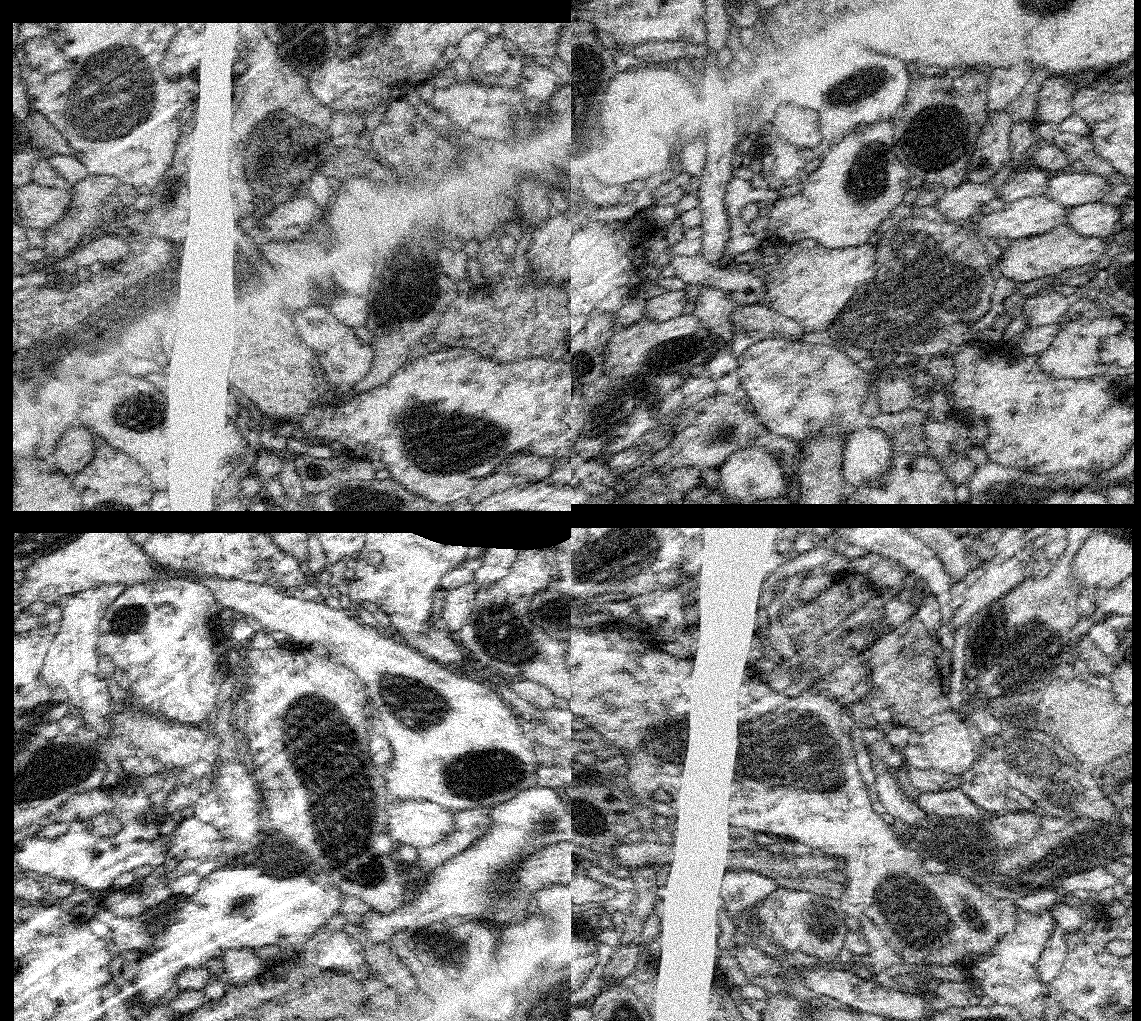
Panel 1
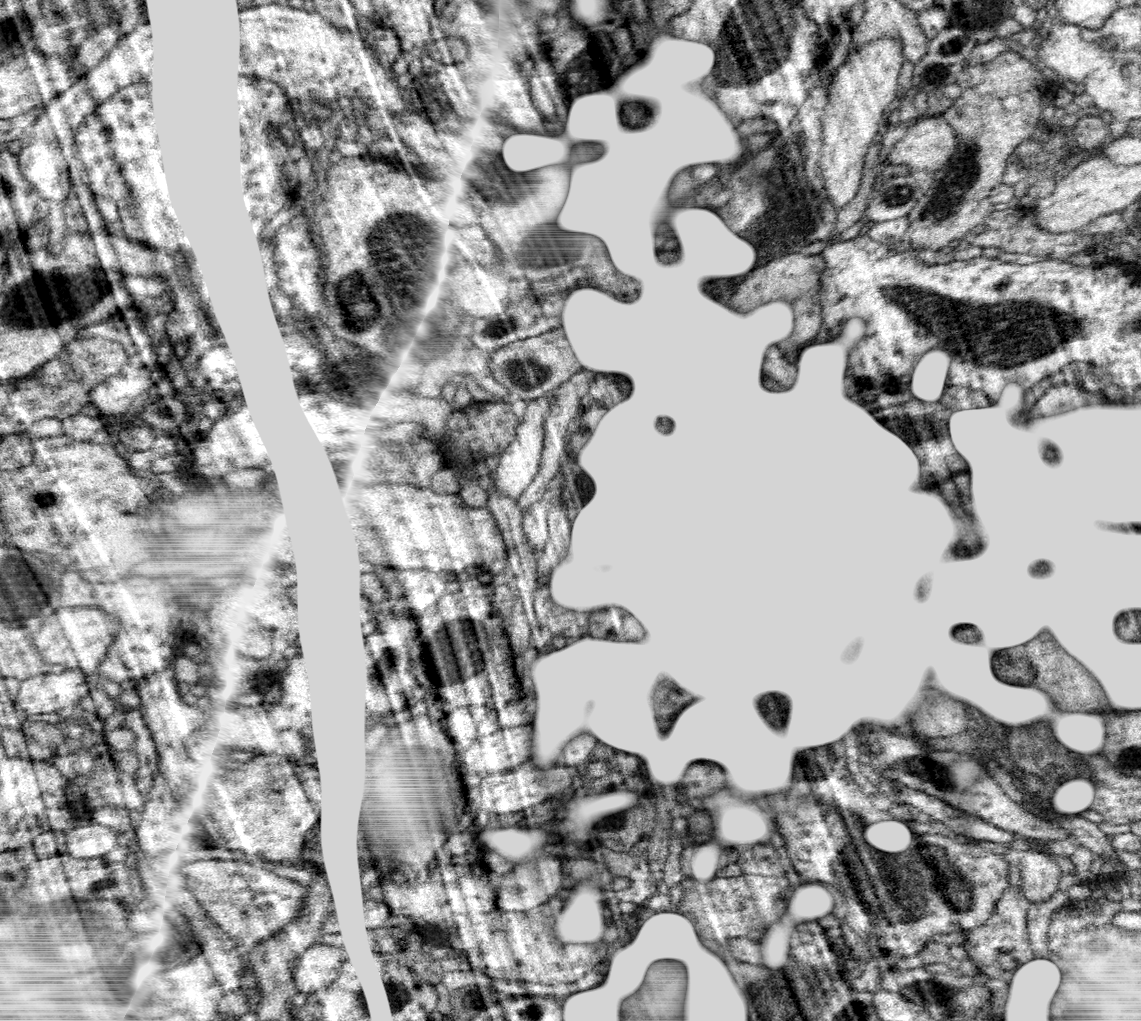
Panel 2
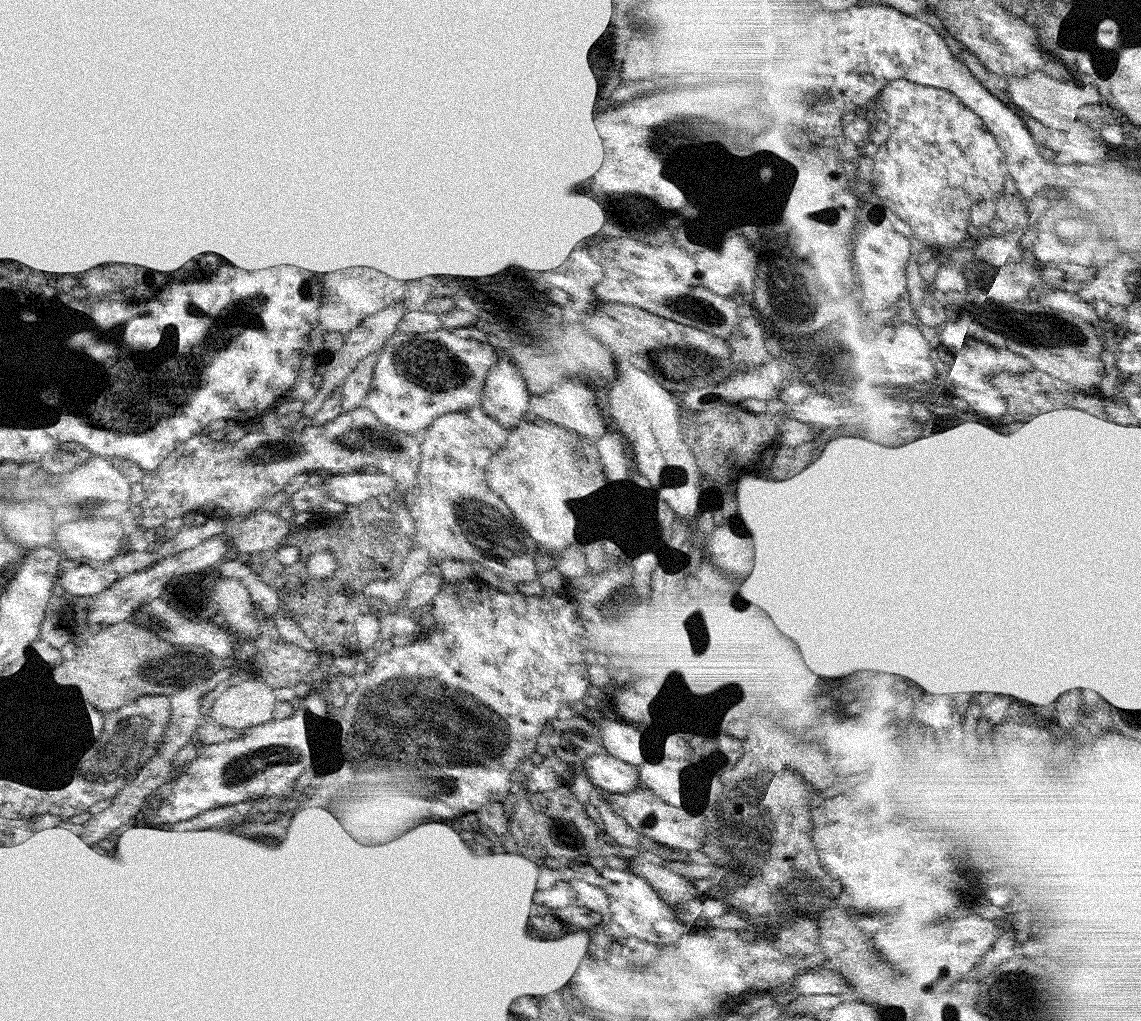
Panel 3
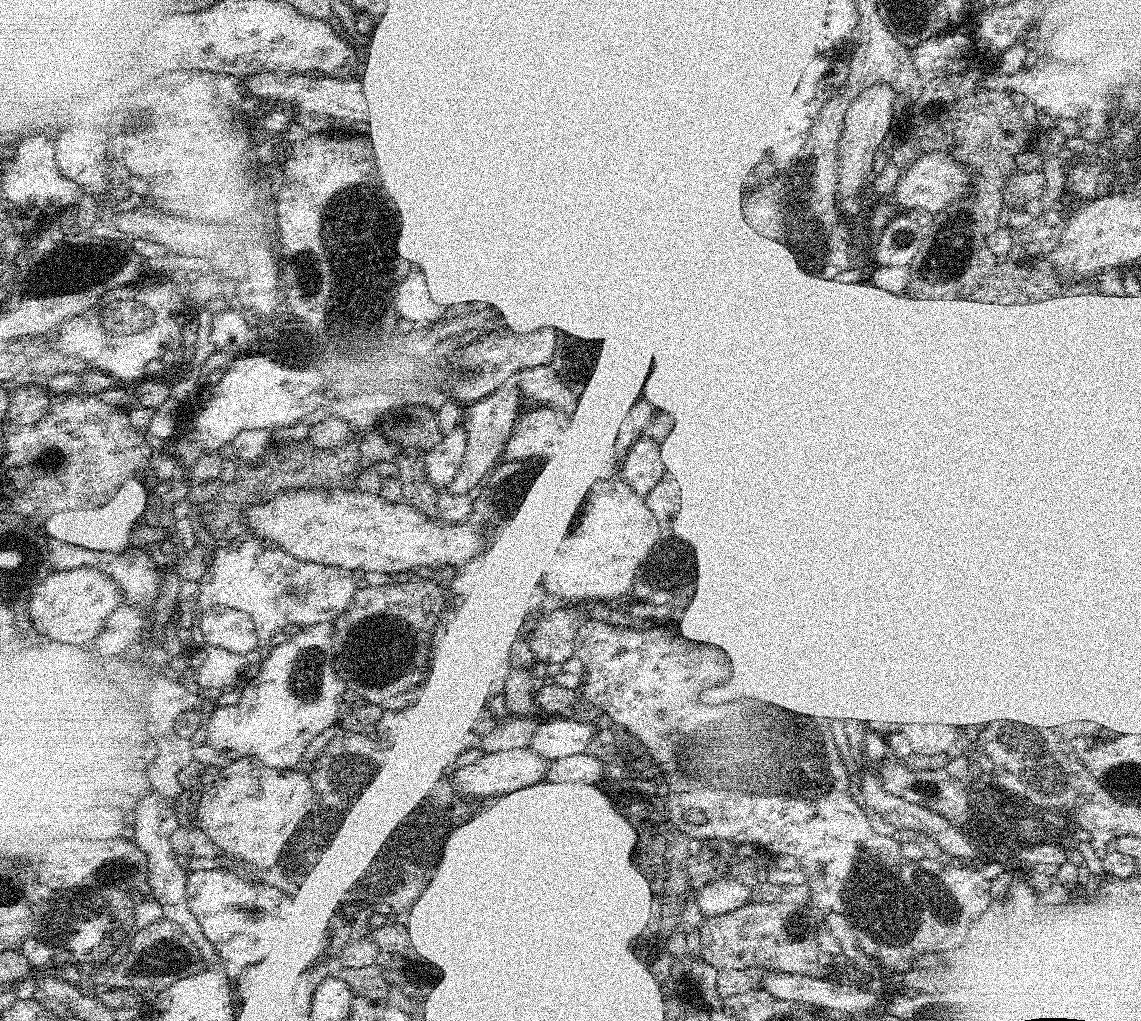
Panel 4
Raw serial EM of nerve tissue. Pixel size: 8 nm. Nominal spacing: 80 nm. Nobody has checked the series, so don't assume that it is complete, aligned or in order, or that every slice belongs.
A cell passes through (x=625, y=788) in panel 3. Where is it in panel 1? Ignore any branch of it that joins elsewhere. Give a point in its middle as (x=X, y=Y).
(x=1098, y=220)

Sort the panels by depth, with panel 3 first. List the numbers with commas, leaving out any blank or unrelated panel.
3, 2, 4, 1

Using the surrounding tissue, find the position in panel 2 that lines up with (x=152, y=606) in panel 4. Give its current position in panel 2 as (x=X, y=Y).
(x=163, y=633)

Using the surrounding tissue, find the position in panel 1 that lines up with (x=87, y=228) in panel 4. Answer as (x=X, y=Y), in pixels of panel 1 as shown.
(x=69, y=726)

